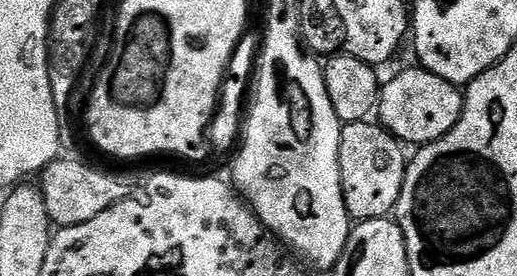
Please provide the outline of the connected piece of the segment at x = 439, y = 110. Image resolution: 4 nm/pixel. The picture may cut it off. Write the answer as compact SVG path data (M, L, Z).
M421 67L406 69L390 82L383 84L376 106L376 117L383 129L407 146L421 147L440 139L456 123L462 114L463 90L440 75L429 73Z

